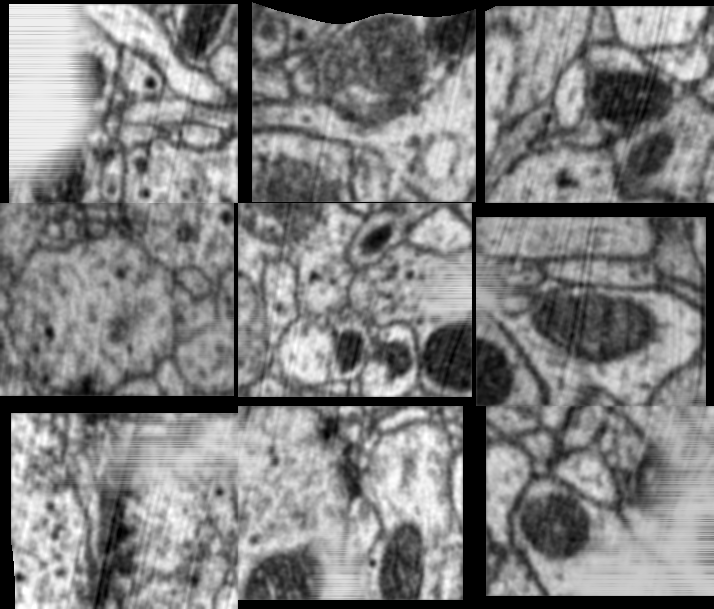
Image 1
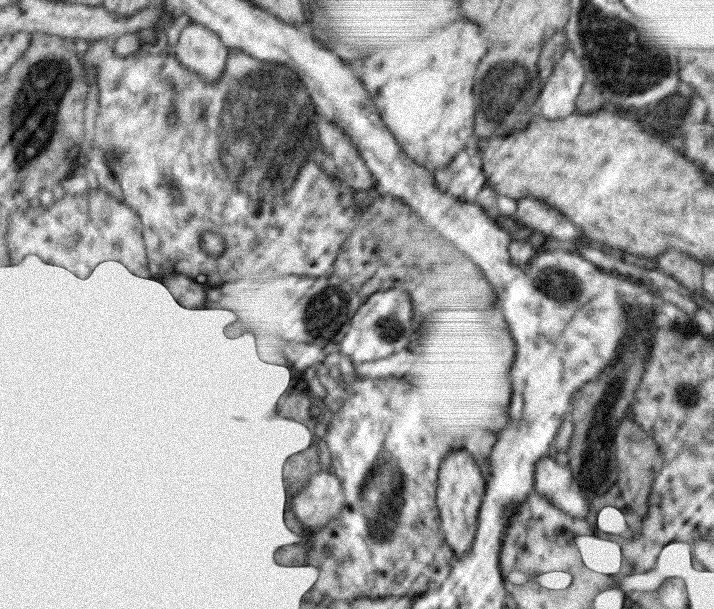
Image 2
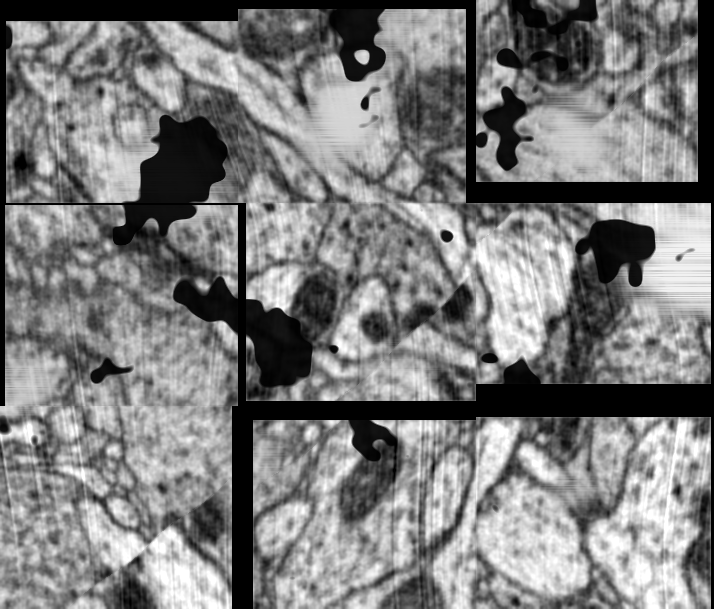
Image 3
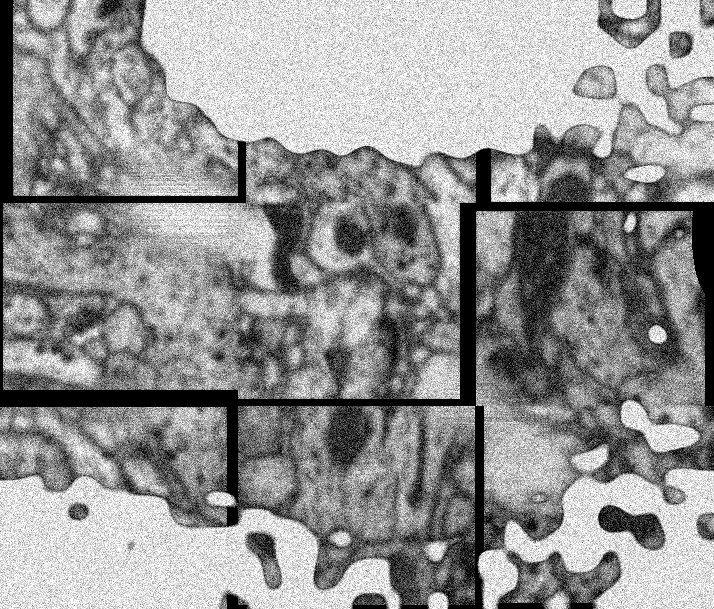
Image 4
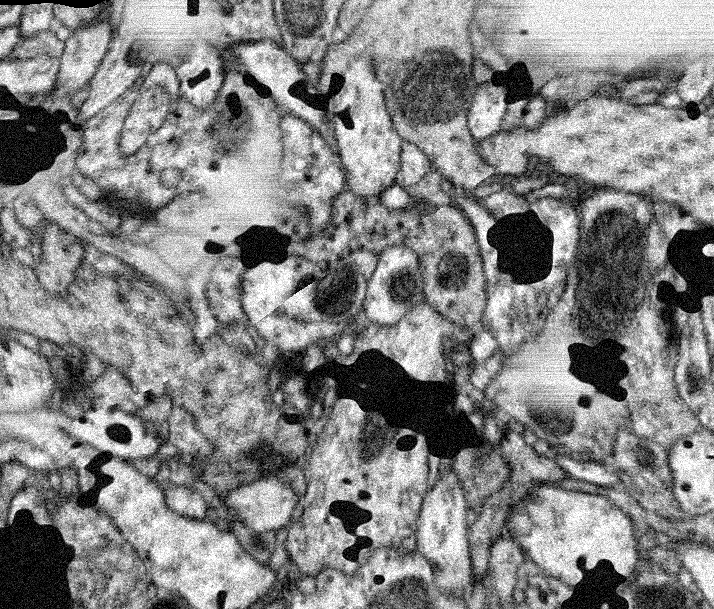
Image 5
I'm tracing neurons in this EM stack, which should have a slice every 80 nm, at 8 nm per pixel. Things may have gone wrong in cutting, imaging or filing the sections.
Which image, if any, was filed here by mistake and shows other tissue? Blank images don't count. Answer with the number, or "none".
none

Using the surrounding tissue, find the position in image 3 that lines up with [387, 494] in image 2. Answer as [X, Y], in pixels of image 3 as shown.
[369, 488]

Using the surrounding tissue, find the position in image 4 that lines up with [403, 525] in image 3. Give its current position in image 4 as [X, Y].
[381, 496]

